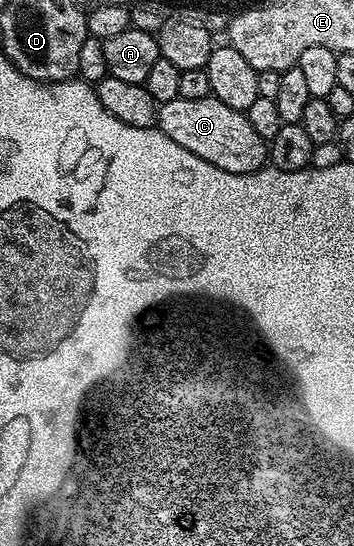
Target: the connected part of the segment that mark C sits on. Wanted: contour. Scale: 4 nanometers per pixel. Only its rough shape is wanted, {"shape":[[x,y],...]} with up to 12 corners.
{"shape":[[212,96],[160,103],[156,129],[223,172],[269,157],[240,110]]}

